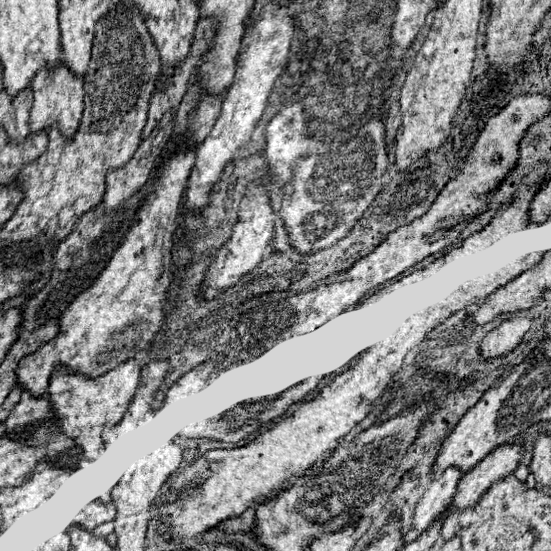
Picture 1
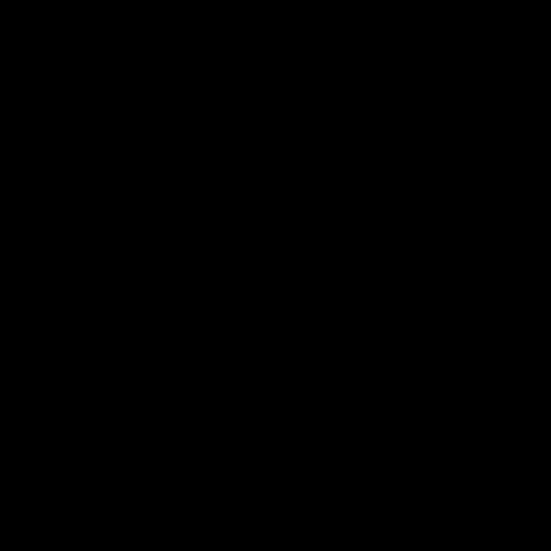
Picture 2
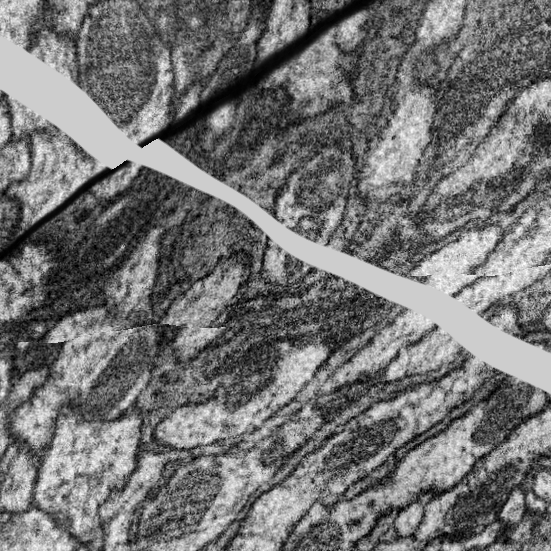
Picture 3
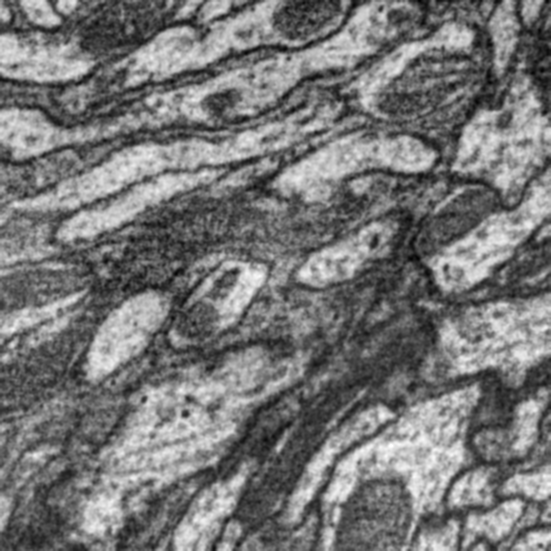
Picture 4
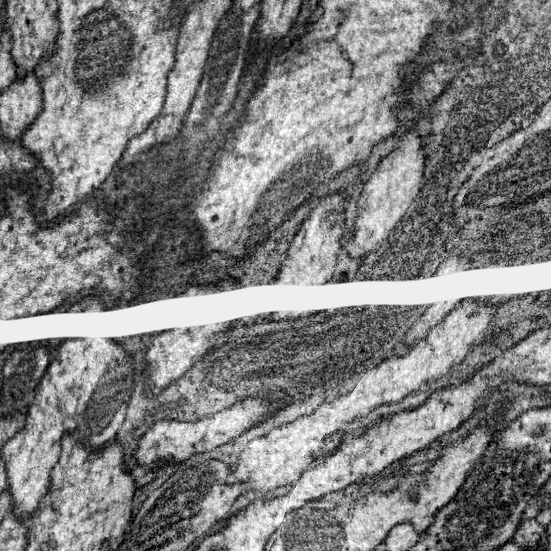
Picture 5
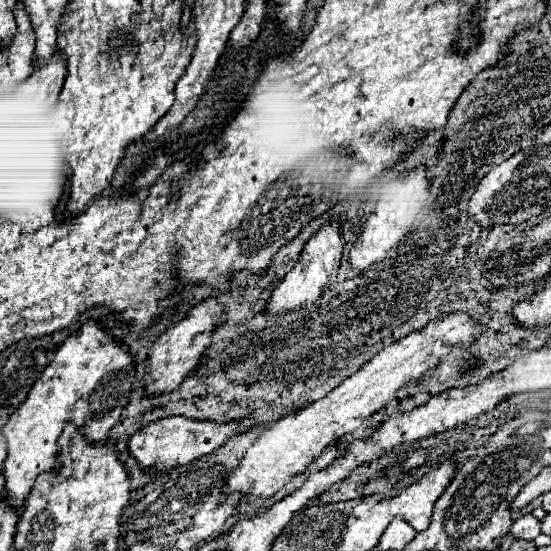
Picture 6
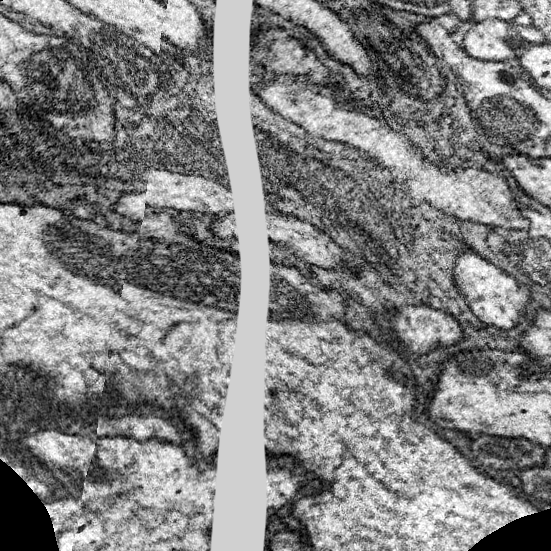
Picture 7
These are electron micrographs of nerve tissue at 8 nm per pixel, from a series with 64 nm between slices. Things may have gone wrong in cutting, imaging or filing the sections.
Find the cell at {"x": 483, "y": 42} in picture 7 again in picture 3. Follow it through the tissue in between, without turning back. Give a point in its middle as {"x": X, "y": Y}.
{"x": 408, "y": 521}

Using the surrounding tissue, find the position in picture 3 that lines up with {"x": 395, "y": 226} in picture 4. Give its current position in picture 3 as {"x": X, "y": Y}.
{"x": 169, "y": 365}

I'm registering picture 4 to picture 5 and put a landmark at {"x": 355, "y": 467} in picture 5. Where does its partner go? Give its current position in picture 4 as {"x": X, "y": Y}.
{"x": 248, "y": 77}

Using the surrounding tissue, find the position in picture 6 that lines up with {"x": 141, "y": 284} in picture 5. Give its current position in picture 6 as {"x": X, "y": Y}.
{"x": 151, "y": 292}

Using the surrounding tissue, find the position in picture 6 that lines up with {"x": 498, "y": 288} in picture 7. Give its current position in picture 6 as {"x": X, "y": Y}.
{"x": 163, "y": 460}

